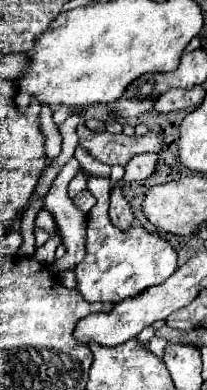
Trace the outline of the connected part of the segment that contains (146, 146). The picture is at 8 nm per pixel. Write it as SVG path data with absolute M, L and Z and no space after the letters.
M84 123L76 127L78 145L84 147L94 159L106 165L126 165L134 153L158 153L162 141L156 133L146 133L144 137L112 135L108 131L92 131Z

